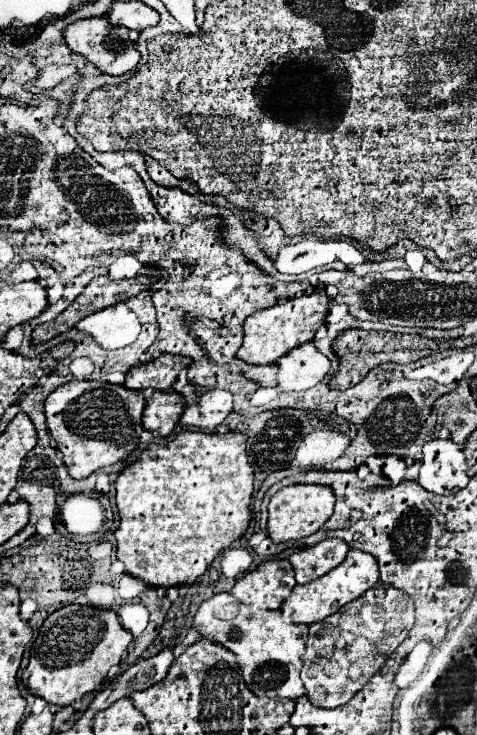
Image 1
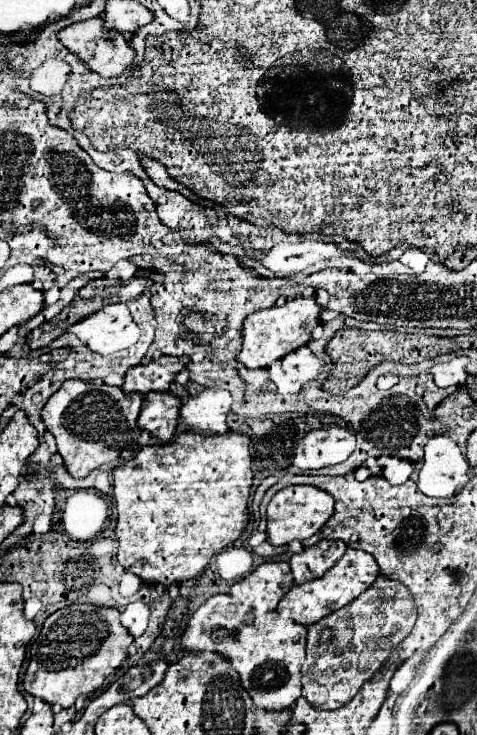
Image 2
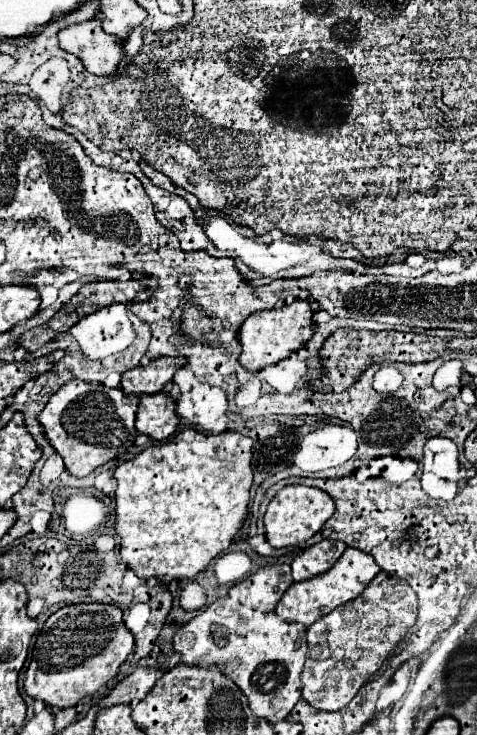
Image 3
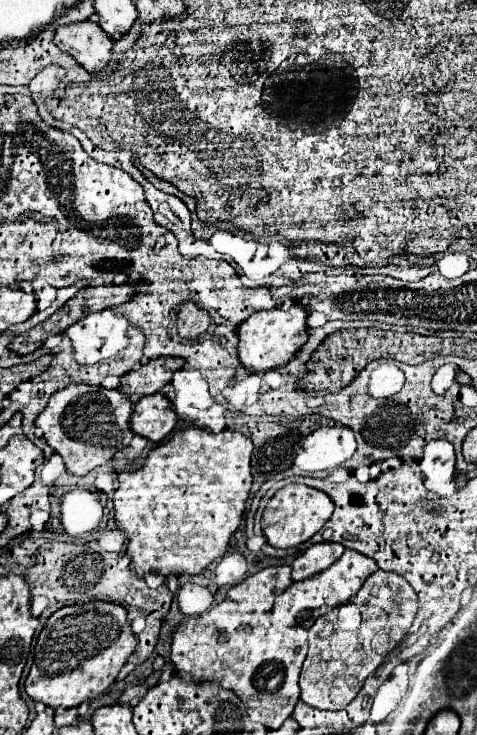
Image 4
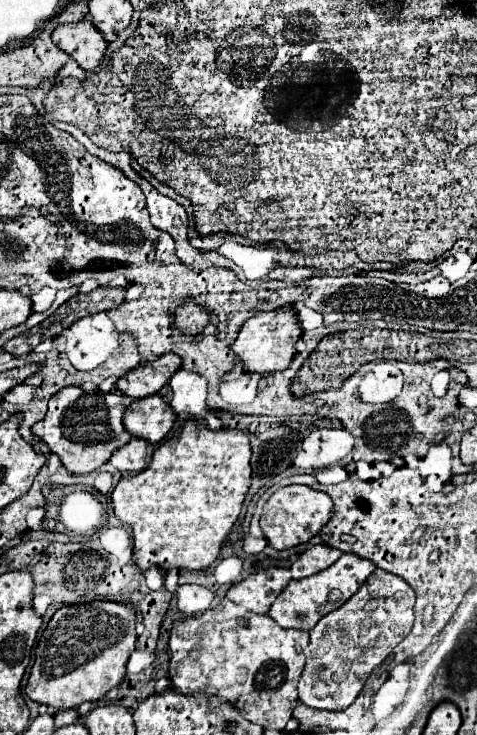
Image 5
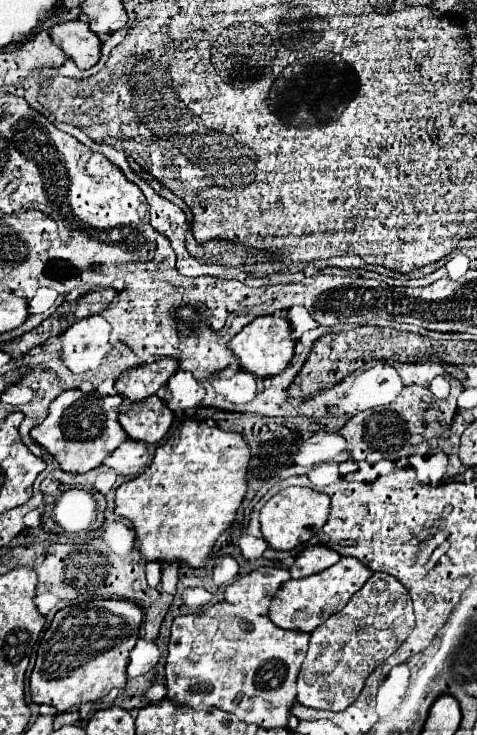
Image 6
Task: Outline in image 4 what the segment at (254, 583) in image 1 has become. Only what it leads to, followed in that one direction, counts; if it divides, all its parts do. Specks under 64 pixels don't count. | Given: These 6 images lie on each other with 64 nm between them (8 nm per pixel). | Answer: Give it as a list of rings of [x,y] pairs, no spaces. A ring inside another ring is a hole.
[[[268,566],[228,590],[228,598],[248,602],[256,612],[270,612],[276,596],[292,584],[290,566]]]

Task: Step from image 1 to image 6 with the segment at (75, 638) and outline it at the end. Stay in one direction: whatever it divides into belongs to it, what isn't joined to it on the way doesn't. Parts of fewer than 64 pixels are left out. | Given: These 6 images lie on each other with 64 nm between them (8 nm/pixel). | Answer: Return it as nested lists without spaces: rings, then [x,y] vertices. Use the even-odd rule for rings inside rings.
[[[90,600],[82,606],[68,606],[56,612],[52,624],[42,634],[36,650],[36,666],[30,676],[30,698],[36,704],[54,706],[58,712],[74,710],[86,702],[104,698],[112,688],[124,688],[128,654],[138,640],[142,610],[134,602],[120,600]]]

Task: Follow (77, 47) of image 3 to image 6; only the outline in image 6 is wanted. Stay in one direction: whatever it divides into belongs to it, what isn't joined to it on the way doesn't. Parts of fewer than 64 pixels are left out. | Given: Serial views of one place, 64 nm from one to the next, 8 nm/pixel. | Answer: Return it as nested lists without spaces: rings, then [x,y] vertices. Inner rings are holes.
[[[82,20],[64,22],[50,28],[52,42],[70,56],[80,70],[92,68],[100,60],[102,42]]]

